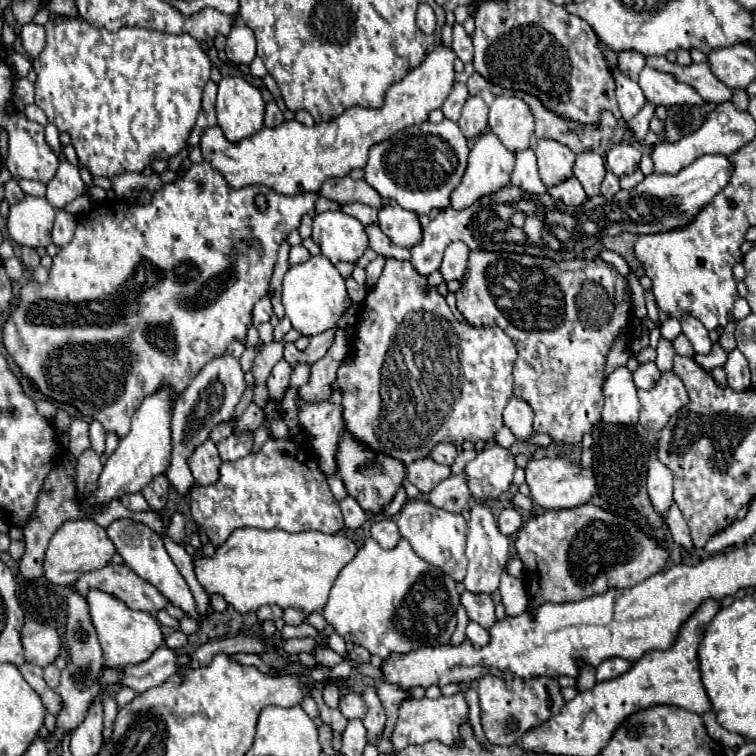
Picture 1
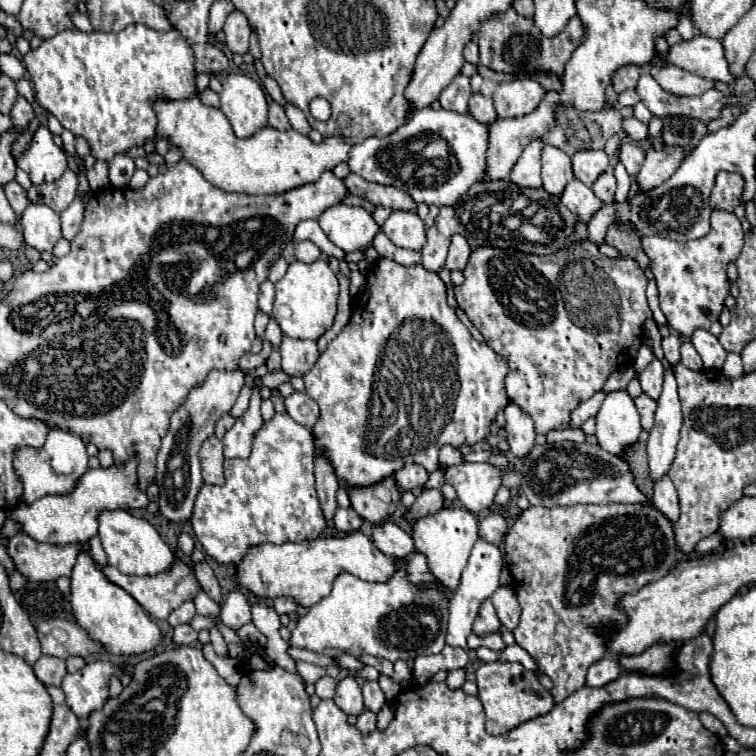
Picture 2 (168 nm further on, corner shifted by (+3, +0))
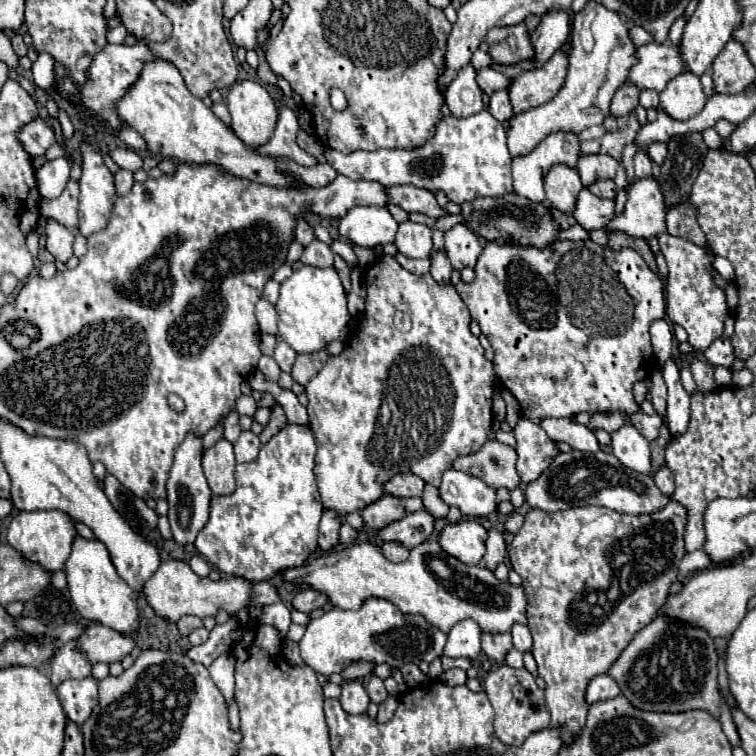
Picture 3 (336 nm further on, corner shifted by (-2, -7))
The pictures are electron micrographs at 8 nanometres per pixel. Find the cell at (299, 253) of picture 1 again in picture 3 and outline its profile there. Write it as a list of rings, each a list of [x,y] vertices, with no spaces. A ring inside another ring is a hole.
[[[312,240],[306,248],[304,248],[304,254],[300,258],[302,264],[308,264],[308,266],[318,266],[318,268],[324,268],[324,266],[332,266],[332,260],[334,260],[334,252],[320,240]]]

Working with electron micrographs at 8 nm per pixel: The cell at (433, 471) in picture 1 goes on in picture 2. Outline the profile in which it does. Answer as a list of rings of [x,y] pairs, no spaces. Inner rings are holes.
[[[415,463],[403,465],[395,473],[395,483],[403,491],[413,491],[417,487],[423,487],[427,483],[427,479],[429,479],[429,473],[425,473],[425,469],[421,469],[421,465],[415,465]]]

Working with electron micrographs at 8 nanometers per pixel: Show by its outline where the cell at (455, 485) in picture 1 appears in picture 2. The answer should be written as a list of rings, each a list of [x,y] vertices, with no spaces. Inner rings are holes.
[[[431,489],[431,491],[423,491],[417,501],[405,511],[403,519],[405,521],[417,521],[421,517],[433,515],[443,507],[443,493],[441,489]]]

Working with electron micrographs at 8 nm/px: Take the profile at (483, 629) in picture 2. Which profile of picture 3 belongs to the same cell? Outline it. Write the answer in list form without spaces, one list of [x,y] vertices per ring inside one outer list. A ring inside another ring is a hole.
[[[502,632],[502,634],[482,634],[482,650],[484,654],[496,662],[496,664],[502,664],[504,662],[504,656],[506,652],[512,648],[512,638],[510,638],[510,632]]]

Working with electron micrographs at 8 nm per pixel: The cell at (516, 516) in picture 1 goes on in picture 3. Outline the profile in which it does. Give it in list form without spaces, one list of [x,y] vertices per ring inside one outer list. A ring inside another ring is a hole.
[[[490,528],[488,530],[488,538],[486,538],[486,554],[484,554],[484,564],[486,568],[496,568],[506,556],[506,542],[502,532]]]

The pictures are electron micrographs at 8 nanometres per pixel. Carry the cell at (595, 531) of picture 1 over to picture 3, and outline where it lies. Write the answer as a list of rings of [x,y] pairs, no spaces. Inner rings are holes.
[[[670,500],[660,512],[640,516],[618,514],[600,506],[568,508],[564,512],[530,510],[524,526],[510,542],[508,558],[512,568],[520,574],[526,592],[528,628],[534,640],[532,656],[538,664],[538,674],[546,682],[546,706],[552,714],[550,724],[562,726],[564,742],[570,742],[586,722],[588,682],[608,672],[634,634],[650,624],[664,604],[670,584],[678,576],[678,564],[686,554],[682,538],[684,524],[686,510],[676,500]]]

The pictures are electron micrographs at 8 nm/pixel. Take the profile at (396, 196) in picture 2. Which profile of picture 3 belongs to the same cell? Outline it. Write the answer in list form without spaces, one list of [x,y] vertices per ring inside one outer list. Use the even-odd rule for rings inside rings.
[[[406,184],[406,186],[386,188],[386,194],[390,196],[390,204],[396,204],[406,212],[422,212],[432,218],[444,216],[444,210],[438,206],[434,194],[428,190]]]

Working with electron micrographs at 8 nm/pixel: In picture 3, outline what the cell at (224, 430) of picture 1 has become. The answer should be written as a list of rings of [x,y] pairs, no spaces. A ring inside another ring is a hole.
[[[230,412],[224,420],[224,438],[228,442],[236,442],[238,440],[238,434],[240,434],[240,426],[238,426],[238,414],[236,412]]]

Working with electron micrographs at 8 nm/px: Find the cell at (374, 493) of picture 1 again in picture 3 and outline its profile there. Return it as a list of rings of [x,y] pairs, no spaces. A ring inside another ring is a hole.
[[[384,494],[380,500],[372,502],[370,506],[366,506],[362,510],[362,520],[368,528],[372,530],[382,530],[384,526],[400,520],[404,516],[404,506],[400,502],[400,498]]]

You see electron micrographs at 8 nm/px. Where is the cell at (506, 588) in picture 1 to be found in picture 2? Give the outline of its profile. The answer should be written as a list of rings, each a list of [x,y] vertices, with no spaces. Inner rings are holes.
[[[495,591],[491,597],[491,603],[495,605],[503,627],[513,631],[519,625],[519,615],[521,615],[521,607],[517,603],[515,593],[513,591]]]

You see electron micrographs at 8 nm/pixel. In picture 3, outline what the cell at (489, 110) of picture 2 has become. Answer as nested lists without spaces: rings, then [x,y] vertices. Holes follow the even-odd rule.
[[[498,90],[490,96],[490,102],[488,102],[488,112],[498,120],[498,122],[506,122],[512,118],[512,106],[510,106],[510,100],[508,100],[508,92],[506,90]]]

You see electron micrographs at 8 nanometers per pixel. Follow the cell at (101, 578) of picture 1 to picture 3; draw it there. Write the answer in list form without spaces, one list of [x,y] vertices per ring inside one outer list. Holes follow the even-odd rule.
[[[170,560],[160,564],[160,568],[150,576],[150,580],[144,584],[142,594],[148,602],[148,606],[156,612],[156,616],[178,622],[186,614],[194,614],[200,618],[216,616],[220,608],[224,608],[228,614],[234,614],[242,606],[250,602],[250,590],[252,584],[244,578],[222,578],[218,582],[212,582],[210,578],[202,578],[190,570],[190,566],[182,560]]]

